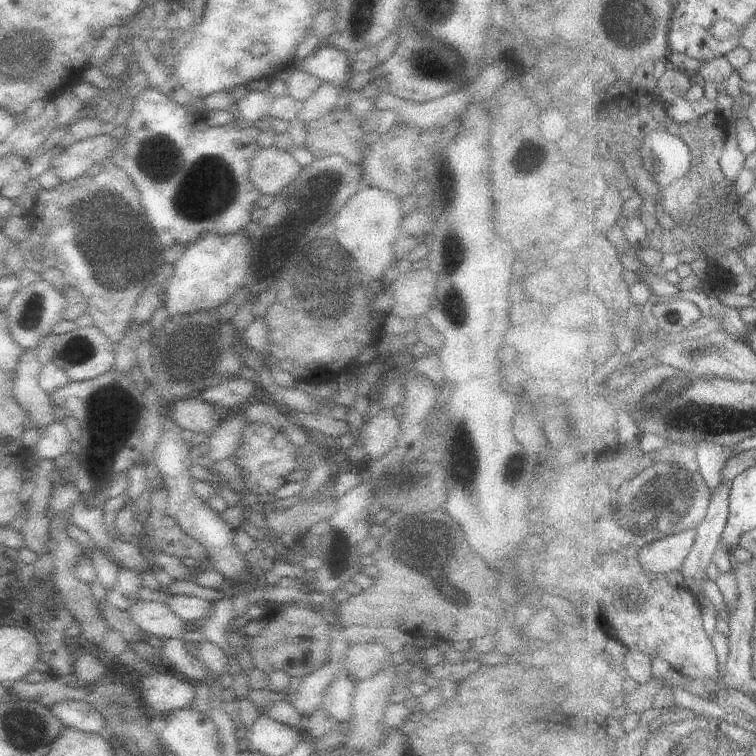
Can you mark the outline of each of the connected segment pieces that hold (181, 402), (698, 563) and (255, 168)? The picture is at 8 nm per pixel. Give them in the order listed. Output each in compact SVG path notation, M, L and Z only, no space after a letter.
M201 396L176 399L170 406L169 417L183 430L194 433L210 432L222 422L216 406L205 401Z
M722 481L720 486L715 490L714 496L711 500L708 516L706 520L699 526L699 535L683 566L683 573L685 574L685 587L693 590L693 593L699 600L699 605L702 610L706 610L706 604L710 604L711 600L706 596L704 587L706 582L710 580L709 566L714 563L714 554L720 547L721 540L726 530L730 515L731 515L731 492L733 491L734 481Z
M280 143L259 150L251 160L249 179L262 195L276 196L300 174L300 170L300 164Z

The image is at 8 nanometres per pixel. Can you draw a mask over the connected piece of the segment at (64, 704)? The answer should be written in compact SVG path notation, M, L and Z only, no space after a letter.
M64 699L56 701L49 709L65 727L101 734L106 726L104 715L86 701Z

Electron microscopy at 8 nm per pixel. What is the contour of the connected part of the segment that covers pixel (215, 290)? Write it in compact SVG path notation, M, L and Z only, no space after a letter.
M244 232L229 235L207 235L198 239L190 248L186 248L174 265L174 272L167 284L166 310L168 319L176 315L192 315L200 311L214 312L219 306L227 303L242 287L252 264L252 243Z

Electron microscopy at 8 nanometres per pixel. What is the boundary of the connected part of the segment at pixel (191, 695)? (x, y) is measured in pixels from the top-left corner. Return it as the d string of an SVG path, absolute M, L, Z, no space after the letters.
M152 668L142 675L141 682L139 694L146 708L171 713L174 709L189 708L189 704L195 699L196 685L184 678L174 677L170 672Z

